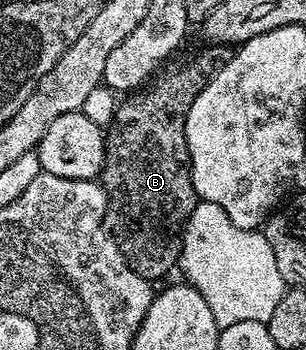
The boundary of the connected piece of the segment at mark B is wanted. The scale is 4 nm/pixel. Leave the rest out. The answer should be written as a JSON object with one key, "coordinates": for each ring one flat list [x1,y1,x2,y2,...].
{"coordinates":[[208,44,205,47,189,62,184,62,173,70,165,69,157,73,147,88,125,97,128,99,117,108,112,127,107,127,106,130,102,185,108,194,110,218,111,221,116,221,115,233,118,235,122,256,130,264,130,268,138,272,138,276,149,280,164,278,171,270,177,269,184,225,188,222,188,210,192,210,192,191,195,188,184,131,190,104,194,104,198,92,202,92,202,88,212,77,214,67,226,65,234,53,233,47,228,44]]}

